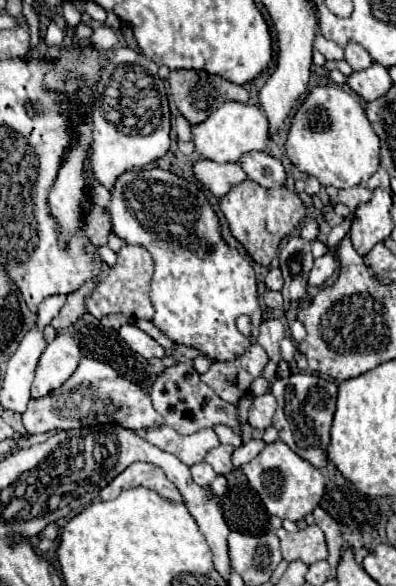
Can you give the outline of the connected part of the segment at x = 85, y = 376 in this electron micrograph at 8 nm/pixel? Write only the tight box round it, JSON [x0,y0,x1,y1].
[23,358,165,434]

